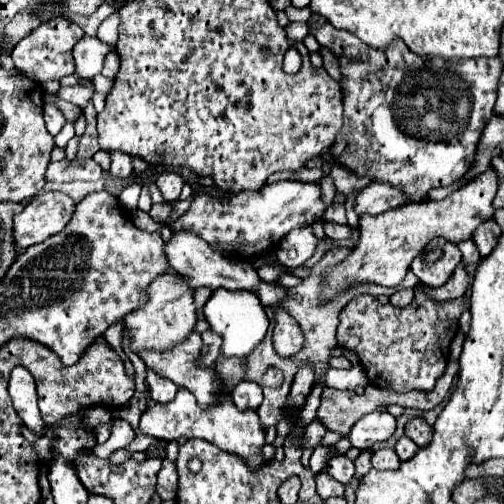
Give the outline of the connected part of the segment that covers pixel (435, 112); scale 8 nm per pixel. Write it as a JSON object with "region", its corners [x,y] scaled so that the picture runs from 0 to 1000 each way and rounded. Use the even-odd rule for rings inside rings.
{"region":[[[619,28],[611,40],[615,67],[651,95],[659,107],[694,107],[675,115],[679,143],[679,187],[683,187],[683,254],[659,290],[667,321],[687,329],[714,353],[746,361],[774,361],[813,389],[817,401],[845,397],[849,377],[893,369],[905,353],[905,333],[925,321],[925,333],[940,317],[944,286],[968,238],[976,234],[976,210],[984,202],[984,159],[996,143],[996,119],[952,115],[952,119],[881,119],[881,115],[837,115],[813,103],[802,79],[786,75],[766,95],[734,95],[706,79],[694,63],[659,56],[651,40]]]}

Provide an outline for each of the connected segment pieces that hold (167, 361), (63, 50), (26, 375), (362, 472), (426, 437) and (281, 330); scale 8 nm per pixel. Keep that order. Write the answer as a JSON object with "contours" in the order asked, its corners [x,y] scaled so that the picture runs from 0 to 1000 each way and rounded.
{"contours":[[[[385,655],[385,659],[377,659],[361,679],[345,683],[345,687],[333,690],[333,694],[282,694],[282,698],[274,698],[274,706],[286,714],[290,730],[306,734],[306,738],[310,738],[313,746],[321,746],[321,750],[341,754],[353,770],[377,774],[377,778],[389,786],[393,806],[405,810],[405,813],[417,813],[421,806],[437,802],[440,790],[460,778],[460,770],[444,758],[444,750],[440,750],[440,742],[437,742],[433,730],[393,726],[393,714],[397,714],[397,706],[401,706],[401,690],[405,690],[401,671],[397,671],[397,663]]],[[[111,32],[95,44],[83,44],[71,60],[63,60],[52,75],[44,75],[28,91],[28,99],[24,99],[28,131],[67,163],[119,159],[119,155],[135,151],[151,139],[151,127],[147,127],[147,115],[143,115],[143,95],[163,71],[167,71],[167,60],[135,36]]],[[[28,730],[20,746],[20,786],[28,798],[28,810],[36,825],[44,829],[48,845],[60,849],[71,861],[83,861],[87,833],[75,813],[75,790],[71,790],[71,762],[63,754],[63,742],[48,730]]],[[[718,897],[718,901],[706,909],[702,921],[706,921],[706,948],[710,948],[710,952],[718,952],[718,948],[734,937],[734,929],[738,929],[738,925],[734,925],[734,909],[738,909],[734,897]]],[[[817,829],[810,841],[806,841],[806,853],[802,861],[833,889],[841,889],[845,881],[853,881],[853,869],[857,869],[857,849],[837,833],[837,829]]],[[[548,615],[548,651],[540,679],[556,710],[579,710],[603,690],[603,663],[595,647],[563,615]]]]}

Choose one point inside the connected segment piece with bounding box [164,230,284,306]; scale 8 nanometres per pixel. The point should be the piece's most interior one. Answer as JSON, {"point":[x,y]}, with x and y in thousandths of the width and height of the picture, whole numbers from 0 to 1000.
{"point":[369,502]}

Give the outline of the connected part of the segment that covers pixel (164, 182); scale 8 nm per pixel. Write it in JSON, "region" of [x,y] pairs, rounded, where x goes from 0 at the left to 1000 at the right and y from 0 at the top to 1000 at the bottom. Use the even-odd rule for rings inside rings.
{"region":[[[325,341],[310,353],[310,369],[317,377],[317,385],[329,393],[329,397],[353,397],[357,389],[357,377],[365,369],[365,357],[357,345],[349,341]]]}

